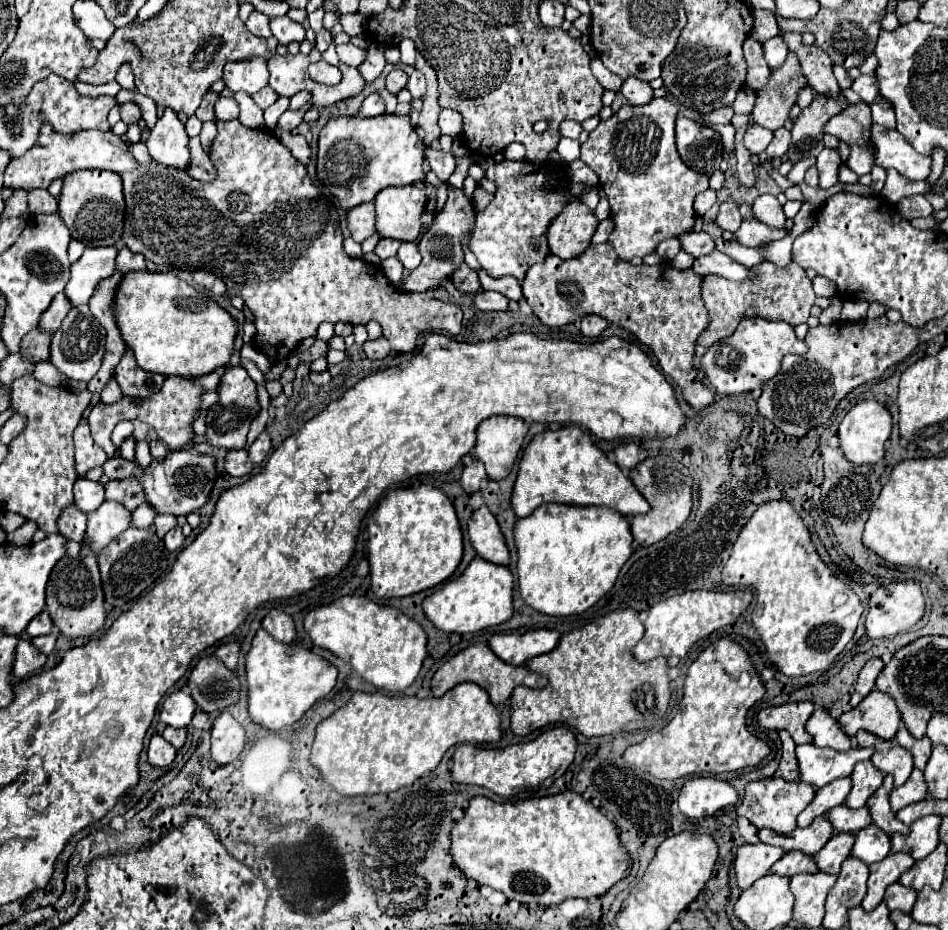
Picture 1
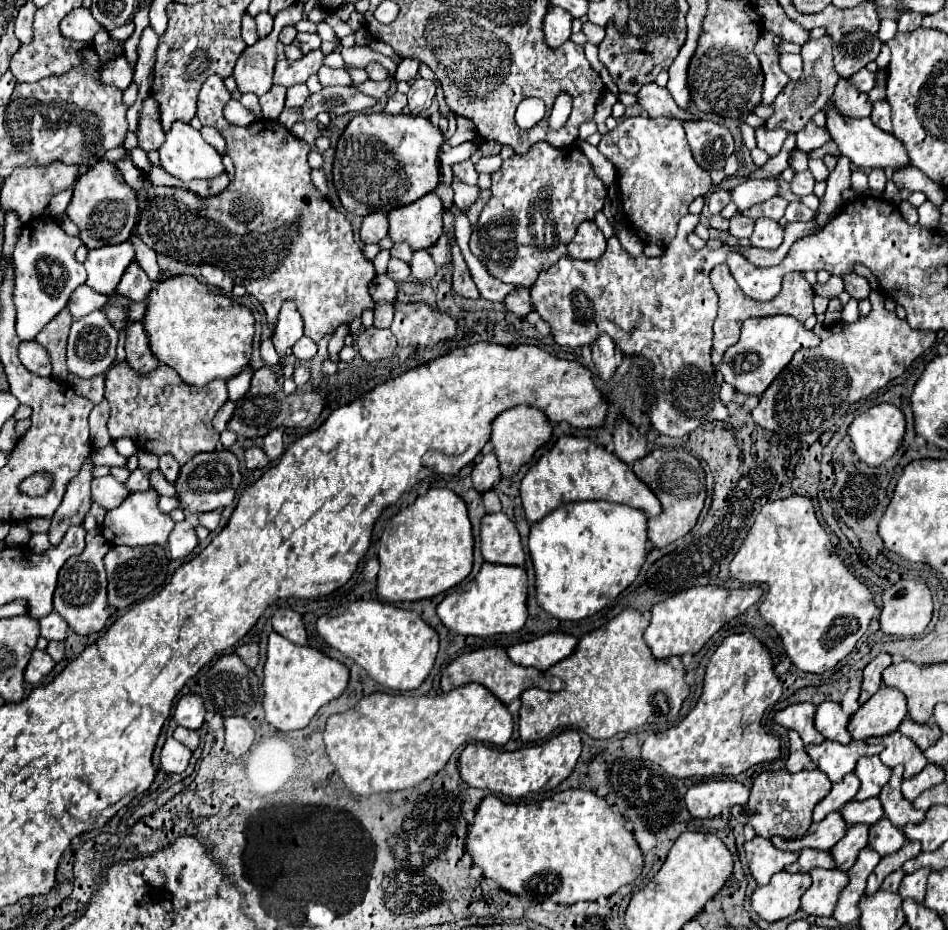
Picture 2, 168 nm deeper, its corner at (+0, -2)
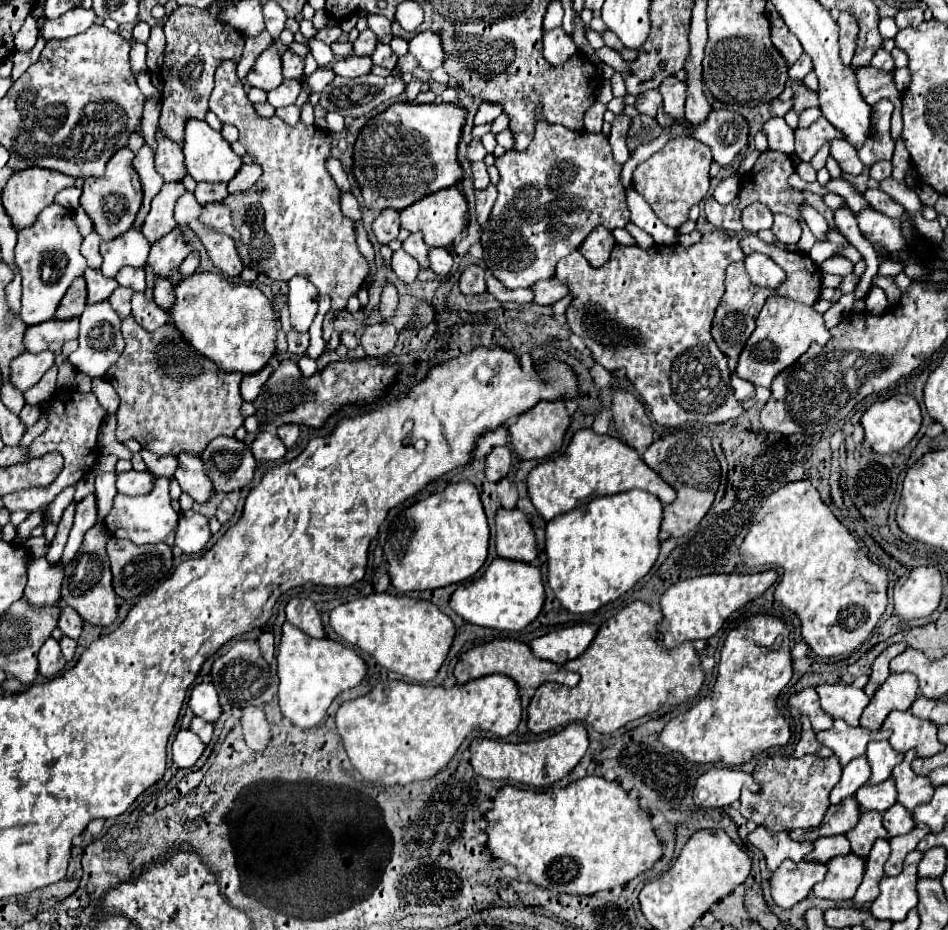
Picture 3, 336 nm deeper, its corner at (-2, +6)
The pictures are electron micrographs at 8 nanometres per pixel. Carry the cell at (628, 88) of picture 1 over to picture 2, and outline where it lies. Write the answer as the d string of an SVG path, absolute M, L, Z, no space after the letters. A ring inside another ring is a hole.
M655 82L645 84L641 88L641 92L637 94L637 98L639 98L641 108L647 110L647 114L651 118L669 116L669 118L677 118L677 120L693 120L693 114L687 114L687 110L681 110L673 102L673 96L669 94L669 90L657 86Z

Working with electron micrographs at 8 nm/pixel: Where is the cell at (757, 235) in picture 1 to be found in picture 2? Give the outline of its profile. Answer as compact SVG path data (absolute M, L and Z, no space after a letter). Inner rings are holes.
M761 218L755 222L755 232L751 236L753 246L765 250L777 250L781 242L783 242L783 228L775 220Z

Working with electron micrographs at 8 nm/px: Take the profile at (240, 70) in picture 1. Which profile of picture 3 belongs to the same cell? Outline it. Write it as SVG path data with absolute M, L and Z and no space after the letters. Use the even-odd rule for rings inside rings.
M271 44L265 52L261 52L255 66L247 74L247 82L253 88L261 88L261 90L273 90L283 82L281 58L275 44Z

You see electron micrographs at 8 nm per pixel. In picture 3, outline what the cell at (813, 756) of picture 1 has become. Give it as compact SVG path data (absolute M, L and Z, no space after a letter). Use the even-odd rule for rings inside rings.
M835 720L829 730L823 730L817 734L817 740L831 748L833 754L839 758L841 766L851 762L857 756L865 754L865 748L873 740L887 740L891 736L891 730L867 730L867 728L851 728L843 720Z

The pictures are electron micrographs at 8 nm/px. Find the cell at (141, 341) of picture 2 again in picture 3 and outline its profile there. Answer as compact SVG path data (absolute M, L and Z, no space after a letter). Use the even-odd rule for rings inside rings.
M135 292L133 294L131 316L147 332L155 332L163 324L167 324L167 312L161 306L157 306L153 300L147 300L145 294L141 294L141 292Z

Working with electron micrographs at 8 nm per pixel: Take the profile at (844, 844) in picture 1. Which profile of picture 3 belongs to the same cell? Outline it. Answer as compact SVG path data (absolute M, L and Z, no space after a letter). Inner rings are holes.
M863 812L857 826L849 830L845 836L851 842L851 852L859 858L867 858L873 842L877 838L889 838L883 824L881 824L881 814L879 812Z

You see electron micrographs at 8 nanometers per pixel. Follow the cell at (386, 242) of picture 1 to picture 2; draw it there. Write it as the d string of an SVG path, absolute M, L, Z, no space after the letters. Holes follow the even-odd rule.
M399 242L399 244L395 244L395 246L391 248L391 256L393 256L393 258L399 258L399 260L403 260L403 262L409 262L409 258L413 256L413 250L411 250L409 244Z

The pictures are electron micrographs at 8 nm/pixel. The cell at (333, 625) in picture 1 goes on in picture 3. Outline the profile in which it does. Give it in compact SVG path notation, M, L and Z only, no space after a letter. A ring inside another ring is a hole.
M369 594L331 610L331 626L339 638L371 654L383 668L407 676L413 682L429 682L441 668L453 636L455 626L447 614L427 600L415 600L395 594Z

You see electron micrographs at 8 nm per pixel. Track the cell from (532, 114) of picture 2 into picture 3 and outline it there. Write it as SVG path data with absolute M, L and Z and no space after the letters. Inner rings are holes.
M539 118L529 148L525 152L507 150L495 160L495 166L499 170L499 196L487 224L483 224L481 246L485 264L507 288L531 288L535 282L551 278L557 262L577 250L591 228L603 224L607 230L613 230L629 222L625 188L619 182L621 164L615 164L605 134L591 134L587 130L573 132Z

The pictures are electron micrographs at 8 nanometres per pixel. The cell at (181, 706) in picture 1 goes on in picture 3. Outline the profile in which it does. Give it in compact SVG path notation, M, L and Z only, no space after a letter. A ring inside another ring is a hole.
M197 684L191 690L191 698L189 698L189 708L193 710L195 716L207 720L207 722L215 722L221 714L221 706L219 706L219 698L217 692L213 688L213 684Z

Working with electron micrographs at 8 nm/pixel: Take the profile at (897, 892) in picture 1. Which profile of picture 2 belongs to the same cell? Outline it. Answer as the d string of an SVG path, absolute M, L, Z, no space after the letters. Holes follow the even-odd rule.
M921 868L921 870L915 870L913 874L907 874L901 882L901 888L899 888L899 894L901 898L913 898L917 902L923 902L925 898L925 888L927 888L927 876L931 872Z

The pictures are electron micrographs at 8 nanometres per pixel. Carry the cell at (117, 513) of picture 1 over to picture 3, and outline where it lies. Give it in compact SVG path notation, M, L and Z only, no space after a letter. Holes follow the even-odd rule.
M157 478L155 484L153 484L153 490L147 492L147 494L143 494L143 496L127 498L123 494L117 494L113 508L111 508L109 516L105 518L105 526L107 526L107 530L113 536L127 538L133 544L155 544L155 542L163 542L167 546L173 546L177 520L179 520L179 514L171 508L169 478Z

